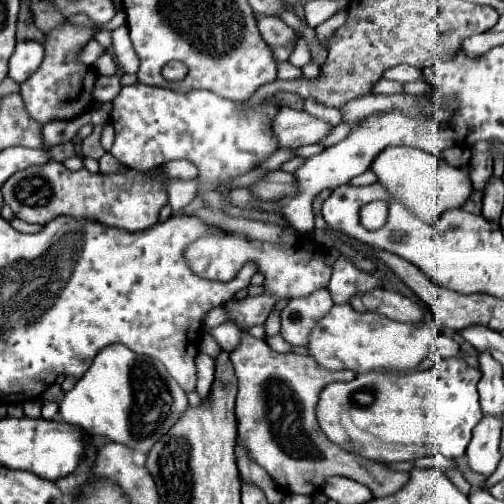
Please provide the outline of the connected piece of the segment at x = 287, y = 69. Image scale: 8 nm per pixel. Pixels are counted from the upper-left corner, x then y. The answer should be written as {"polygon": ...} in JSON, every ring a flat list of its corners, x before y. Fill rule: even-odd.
{"polygon":[[277,62,277,77,282,80,296,79,302,76,302,70,290,62]]}

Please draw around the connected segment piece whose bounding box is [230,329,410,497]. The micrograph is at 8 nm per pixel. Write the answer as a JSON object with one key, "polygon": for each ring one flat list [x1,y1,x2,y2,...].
{"polygon":[[242,329,240,345,230,353,238,380,236,419,238,443,248,451,268,475,286,491,314,495,332,475,354,479,366,485,374,497,386,497,400,491,408,483,408,473,390,469,384,463,346,453,320,431,316,421,316,403,324,385,332,381,352,381,354,371,328,373,306,355,276,353,264,339,256,339]]}

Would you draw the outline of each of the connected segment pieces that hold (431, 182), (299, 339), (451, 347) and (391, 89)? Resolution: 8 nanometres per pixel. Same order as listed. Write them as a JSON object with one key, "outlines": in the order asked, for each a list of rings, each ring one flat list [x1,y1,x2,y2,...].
{"outlines":[[[388,147,372,163,378,183,386,187,392,199,402,201,406,209,426,223,438,221,446,209,460,209,472,195,472,181,464,167,454,167,442,157,416,147]],[[318,289,306,297,290,299,288,305,282,309,280,335,290,345,306,345,316,321,324,317,332,305,334,301,328,289]],[[442,333,436,335,436,341,434,341,434,349,440,353,440,355,458,355,458,343,452,339,452,337,446,337]],[[380,79,380,81,374,85,372,93,378,93,378,95,392,95,392,93,400,93,400,89,402,89,402,85,400,85,400,83]]]}

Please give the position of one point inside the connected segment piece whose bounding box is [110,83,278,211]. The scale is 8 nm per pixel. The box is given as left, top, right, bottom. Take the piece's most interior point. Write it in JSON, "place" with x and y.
{"place":[153,125]}

